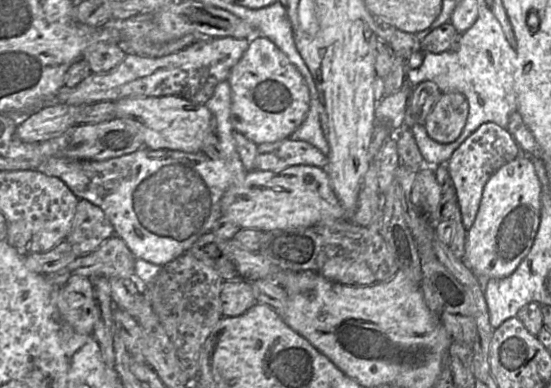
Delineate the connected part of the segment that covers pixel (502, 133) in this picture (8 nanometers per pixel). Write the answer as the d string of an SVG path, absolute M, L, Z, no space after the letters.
M493 122L483 123L454 151L447 162L448 170L456 191L462 222L467 231L475 221L487 181L498 169L521 153L509 131Z

